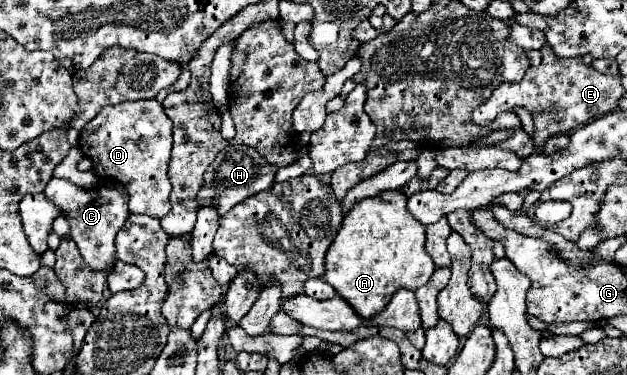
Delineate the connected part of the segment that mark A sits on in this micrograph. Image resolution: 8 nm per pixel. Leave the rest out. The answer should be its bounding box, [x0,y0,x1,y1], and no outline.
[325,190,435,318]

